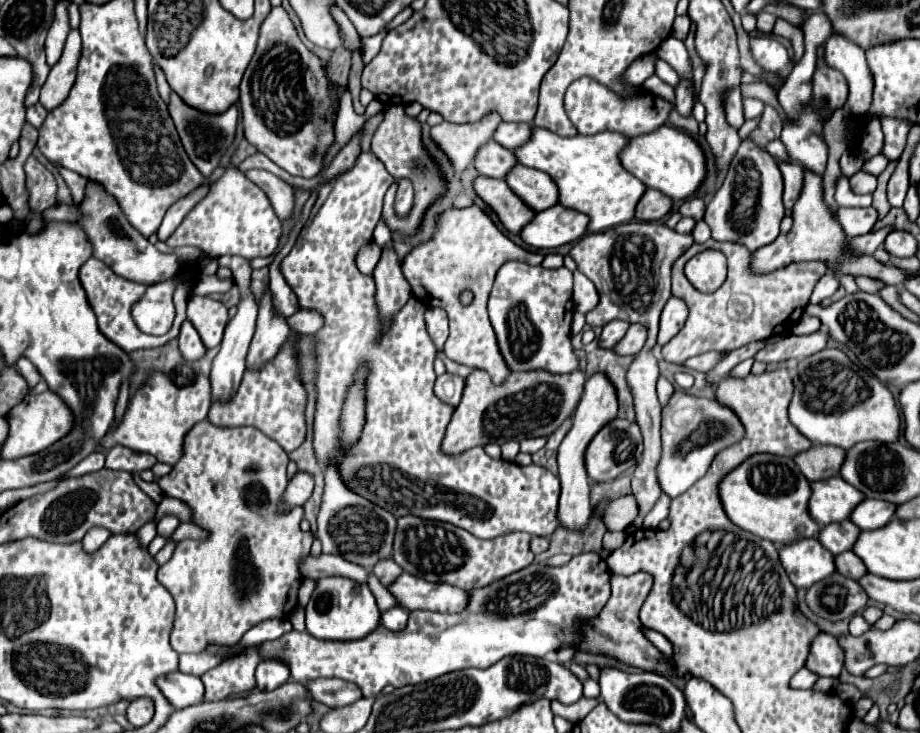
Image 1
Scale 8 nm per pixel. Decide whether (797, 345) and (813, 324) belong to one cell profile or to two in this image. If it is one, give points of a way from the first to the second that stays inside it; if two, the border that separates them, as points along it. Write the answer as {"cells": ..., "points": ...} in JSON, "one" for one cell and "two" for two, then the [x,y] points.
{"cells":"two","points":[[789,334],[799,336],[809,335],[813,332],[818,332],[823,329]]}

